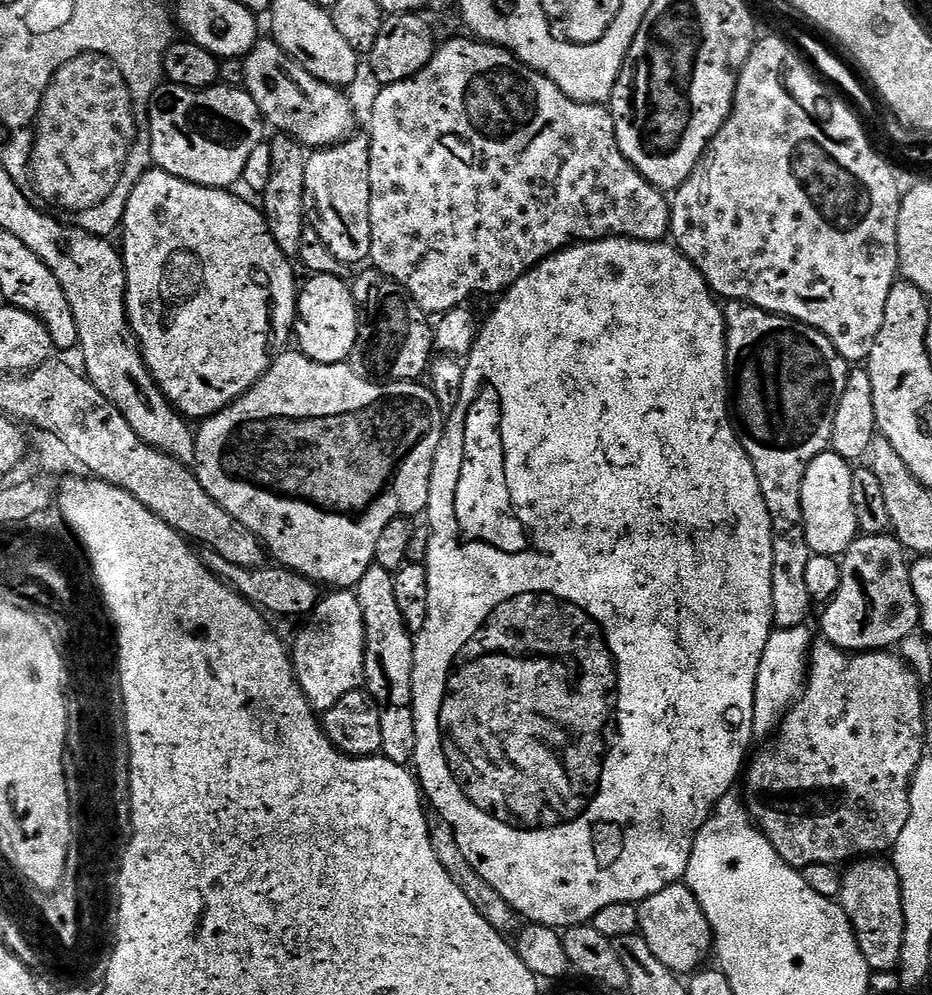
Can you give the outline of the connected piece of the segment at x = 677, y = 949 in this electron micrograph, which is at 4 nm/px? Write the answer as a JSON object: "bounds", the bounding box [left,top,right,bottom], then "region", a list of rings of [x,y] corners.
{"bounds":[635,882,710,974],"region":[[[677,882],[669,888],[658,890],[658,894],[635,905],[635,910],[638,936],[644,939],[649,954],[660,963],[661,969],[673,974],[692,974],[703,965],[700,963],[710,949],[708,924],[696,904],[696,897],[683,883]]]}

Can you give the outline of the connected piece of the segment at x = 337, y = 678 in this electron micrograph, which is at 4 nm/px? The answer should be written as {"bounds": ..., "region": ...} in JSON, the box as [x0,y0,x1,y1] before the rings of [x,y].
{"bounds":[291,590,364,714],"region":[[[336,590],[328,595],[317,604],[307,621],[309,624],[297,634],[292,648],[291,671],[295,683],[304,691],[309,706],[317,708],[320,714],[334,706],[338,698],[357,691],[364,674],[364,618],[355,597],[348,590]]]}

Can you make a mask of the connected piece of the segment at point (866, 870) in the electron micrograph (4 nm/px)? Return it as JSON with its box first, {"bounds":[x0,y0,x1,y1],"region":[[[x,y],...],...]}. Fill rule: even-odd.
{"bounds":[838,858,904,973],"region":[[[861,858],[849,863],[840,876],[838,903],[856,936],[857,950],[873,973],[897,967],[904,937],[904,915],[900,906],[900,884],[896,873],[880,858]]]}

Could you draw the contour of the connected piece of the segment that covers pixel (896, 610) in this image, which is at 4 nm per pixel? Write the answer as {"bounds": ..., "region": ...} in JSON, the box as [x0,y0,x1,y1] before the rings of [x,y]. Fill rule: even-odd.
{"bounds":[820,534,914,654],"region":[[[860,534],[853,539],[852,543],[848,546],[848,551],[843,553],[838,560],[838,569],[840,571],[840,577],[837,580],[836,592],[828,600],[827,604],[823,605],[822,611],[824,612],[820,616],[820,632],[825,641],[831,644],[833,648],[840,649],[841,652],[849,654],[855,654],[858,652],[875,652],[877,650],[892,650],[895,649],[895,644],[898,645],[904,642],[914,628],[914,616],[908,612],[903,612],[900,609],[900,596],[896,593],[896,576],[892,573],[892,556],[888,553],[888,544],[880,537],[880,534]]]}

